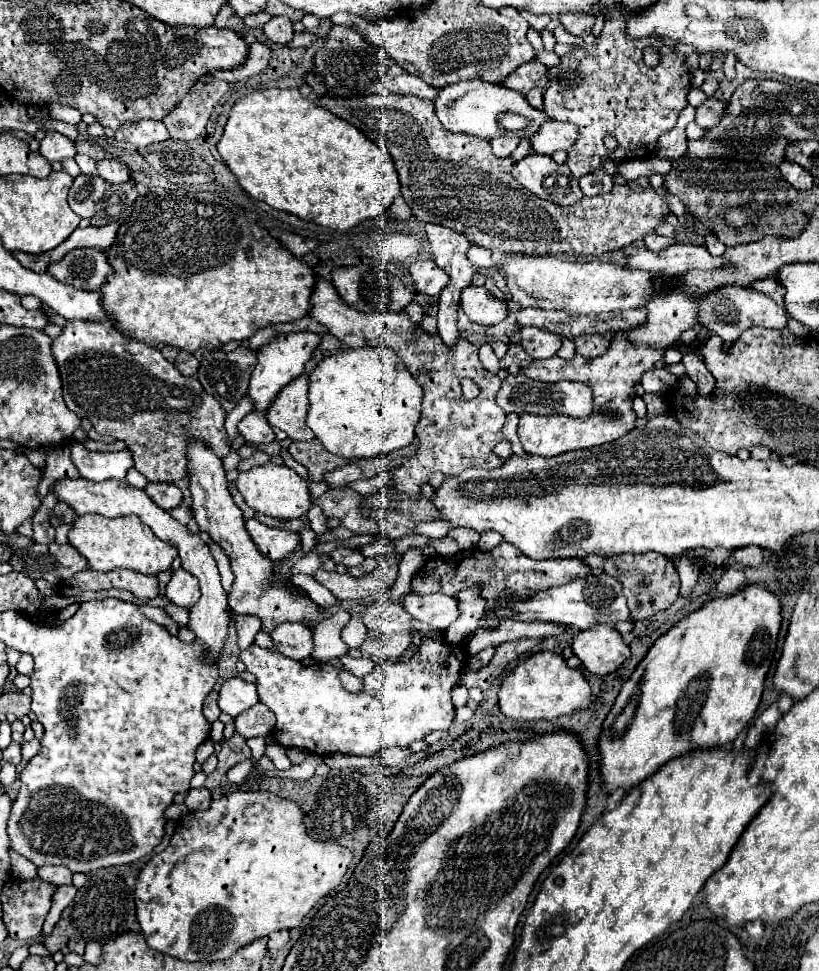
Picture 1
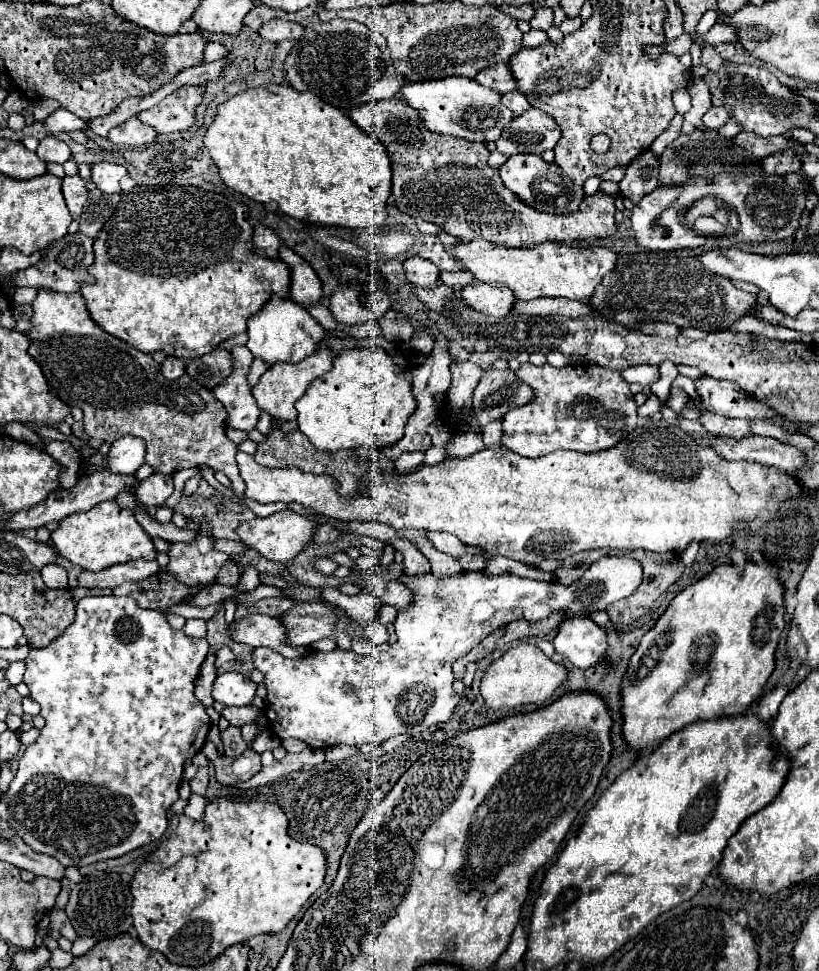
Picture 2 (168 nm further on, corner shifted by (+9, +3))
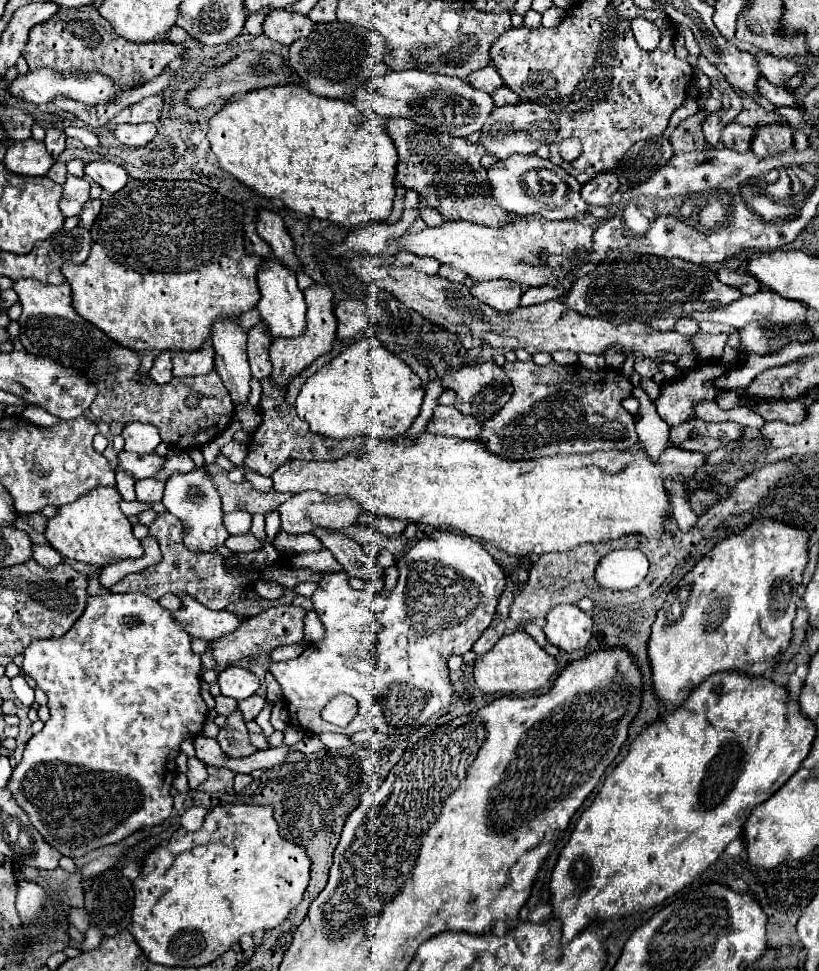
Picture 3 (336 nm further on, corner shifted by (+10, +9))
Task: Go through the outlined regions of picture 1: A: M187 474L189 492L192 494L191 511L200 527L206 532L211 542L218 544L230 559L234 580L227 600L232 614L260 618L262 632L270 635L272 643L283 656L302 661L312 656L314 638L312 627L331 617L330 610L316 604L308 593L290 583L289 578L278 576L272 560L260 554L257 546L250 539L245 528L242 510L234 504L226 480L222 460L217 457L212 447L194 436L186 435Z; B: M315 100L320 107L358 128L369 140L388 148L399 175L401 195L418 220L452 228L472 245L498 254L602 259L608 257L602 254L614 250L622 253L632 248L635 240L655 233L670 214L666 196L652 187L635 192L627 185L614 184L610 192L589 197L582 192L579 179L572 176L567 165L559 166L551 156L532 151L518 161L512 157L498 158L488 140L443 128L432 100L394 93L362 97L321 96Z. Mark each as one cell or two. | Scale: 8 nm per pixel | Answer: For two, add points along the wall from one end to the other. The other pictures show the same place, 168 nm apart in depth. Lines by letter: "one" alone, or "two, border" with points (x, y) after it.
A: two, border (311, 628), (305, 622), (287, 621), (278, 624), (269, 634)
B: two, border (515, 161), (510, 170), (511, 175), (543, 199), (566, 206), (575, 204), (585, 195)

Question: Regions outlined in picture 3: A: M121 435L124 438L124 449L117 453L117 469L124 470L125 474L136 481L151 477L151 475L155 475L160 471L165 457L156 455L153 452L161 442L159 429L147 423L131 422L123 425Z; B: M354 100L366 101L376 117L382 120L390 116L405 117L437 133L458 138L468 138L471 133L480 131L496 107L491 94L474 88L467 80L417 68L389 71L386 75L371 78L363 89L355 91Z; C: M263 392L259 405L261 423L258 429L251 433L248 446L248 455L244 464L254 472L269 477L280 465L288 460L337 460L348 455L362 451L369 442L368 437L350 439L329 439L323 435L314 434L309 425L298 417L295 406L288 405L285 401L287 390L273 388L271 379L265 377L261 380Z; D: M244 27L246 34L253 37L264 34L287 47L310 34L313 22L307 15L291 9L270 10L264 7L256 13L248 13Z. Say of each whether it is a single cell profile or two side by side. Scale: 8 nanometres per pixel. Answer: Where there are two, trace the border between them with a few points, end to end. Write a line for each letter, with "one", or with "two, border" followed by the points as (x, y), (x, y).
A: two, border (123, 451), (137, 454), (152, 452)
B: one
C: one
D: two, border (271, 10), (262, 21), (263, 33)

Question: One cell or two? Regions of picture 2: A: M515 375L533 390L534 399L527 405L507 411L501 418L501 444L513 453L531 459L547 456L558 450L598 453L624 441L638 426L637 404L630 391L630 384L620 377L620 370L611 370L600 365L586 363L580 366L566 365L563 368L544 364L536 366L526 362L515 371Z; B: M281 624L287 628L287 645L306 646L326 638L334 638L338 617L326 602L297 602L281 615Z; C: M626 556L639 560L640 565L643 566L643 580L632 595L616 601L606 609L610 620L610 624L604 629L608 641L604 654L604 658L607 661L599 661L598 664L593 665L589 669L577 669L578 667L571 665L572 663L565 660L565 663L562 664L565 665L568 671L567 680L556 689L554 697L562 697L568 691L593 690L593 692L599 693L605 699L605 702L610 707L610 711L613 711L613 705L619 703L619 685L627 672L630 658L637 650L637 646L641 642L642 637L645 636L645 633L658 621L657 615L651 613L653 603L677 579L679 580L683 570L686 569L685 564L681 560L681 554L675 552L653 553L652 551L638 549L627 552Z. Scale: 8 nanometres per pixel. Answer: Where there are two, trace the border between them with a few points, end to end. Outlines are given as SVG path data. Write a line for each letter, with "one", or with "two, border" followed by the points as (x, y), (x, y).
A: one
B: one
C: one

